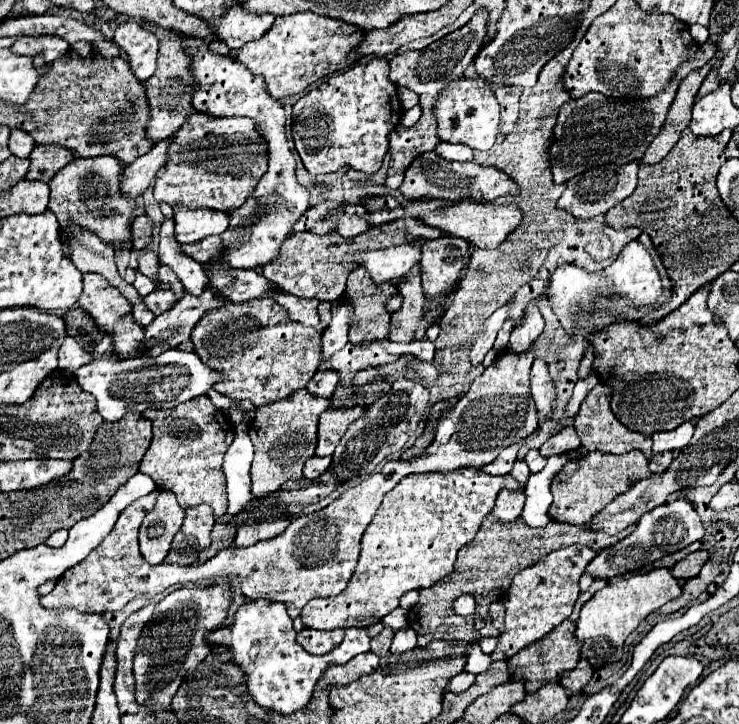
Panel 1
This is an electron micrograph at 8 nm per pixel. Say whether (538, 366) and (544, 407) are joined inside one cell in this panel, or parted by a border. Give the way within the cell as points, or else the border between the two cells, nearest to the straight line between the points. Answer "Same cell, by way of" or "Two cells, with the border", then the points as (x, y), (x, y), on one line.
Same cell, by way of (538, 387)

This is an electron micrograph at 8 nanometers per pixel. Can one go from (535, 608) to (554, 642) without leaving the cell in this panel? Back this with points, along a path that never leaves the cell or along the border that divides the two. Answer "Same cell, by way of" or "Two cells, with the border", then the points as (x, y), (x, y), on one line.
Two cells, with the border (506, 660), (520, 652), (527, 645), (538, 642), (538, 640), (547, 636), (554, 628), (562, 624), (564, 620), (569, 619)

